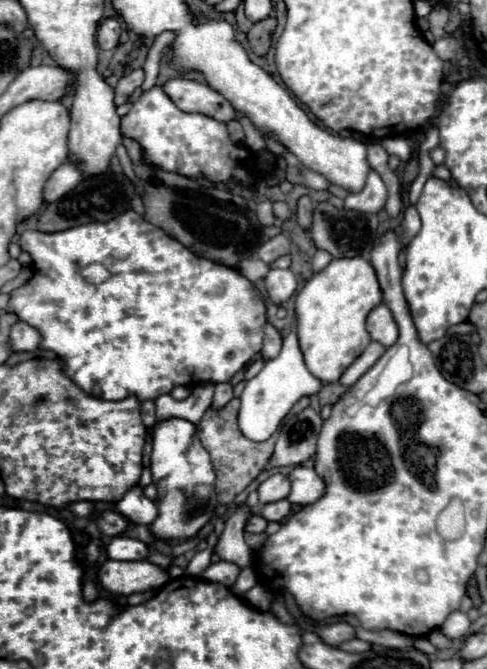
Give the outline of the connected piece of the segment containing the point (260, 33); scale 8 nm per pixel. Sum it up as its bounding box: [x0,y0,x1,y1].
[248,18,276,56]

